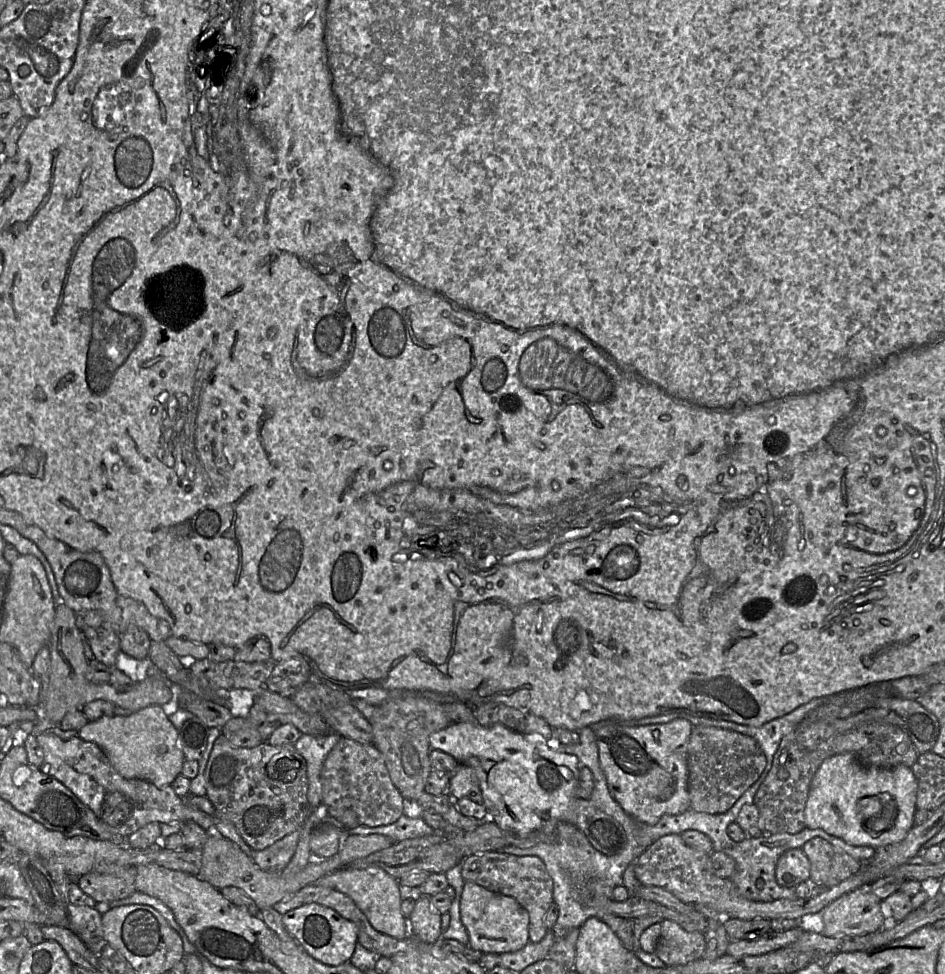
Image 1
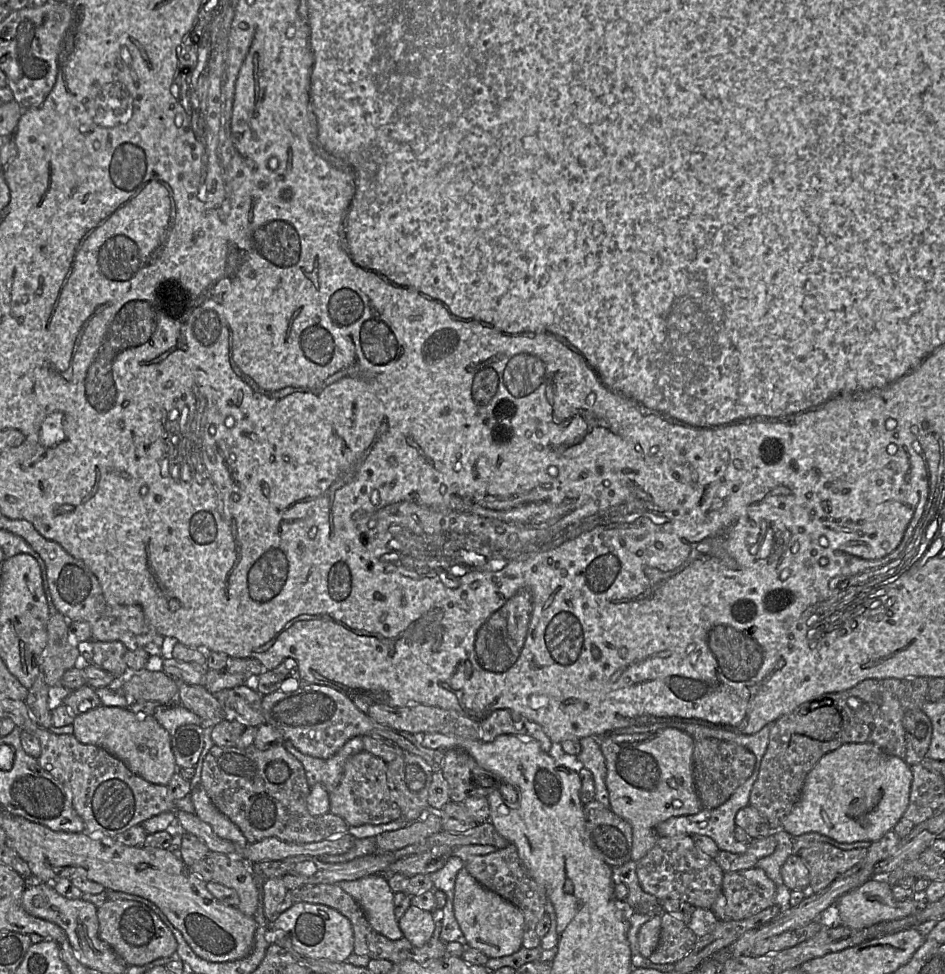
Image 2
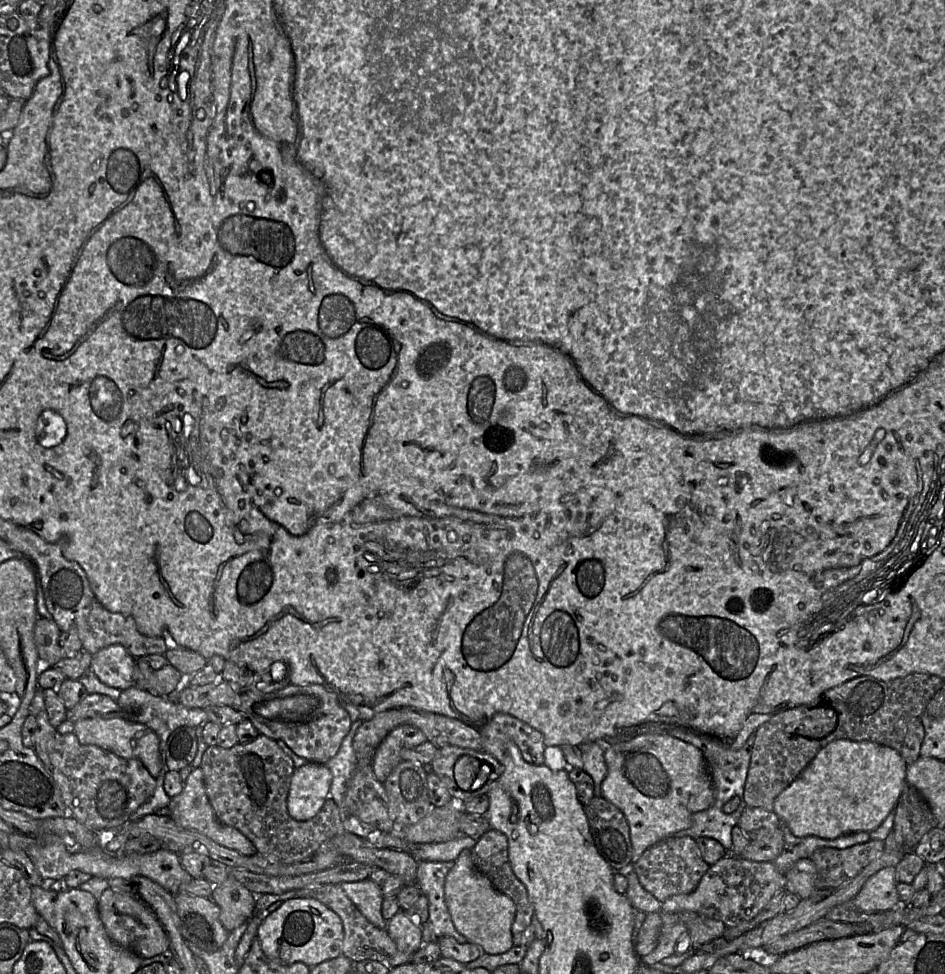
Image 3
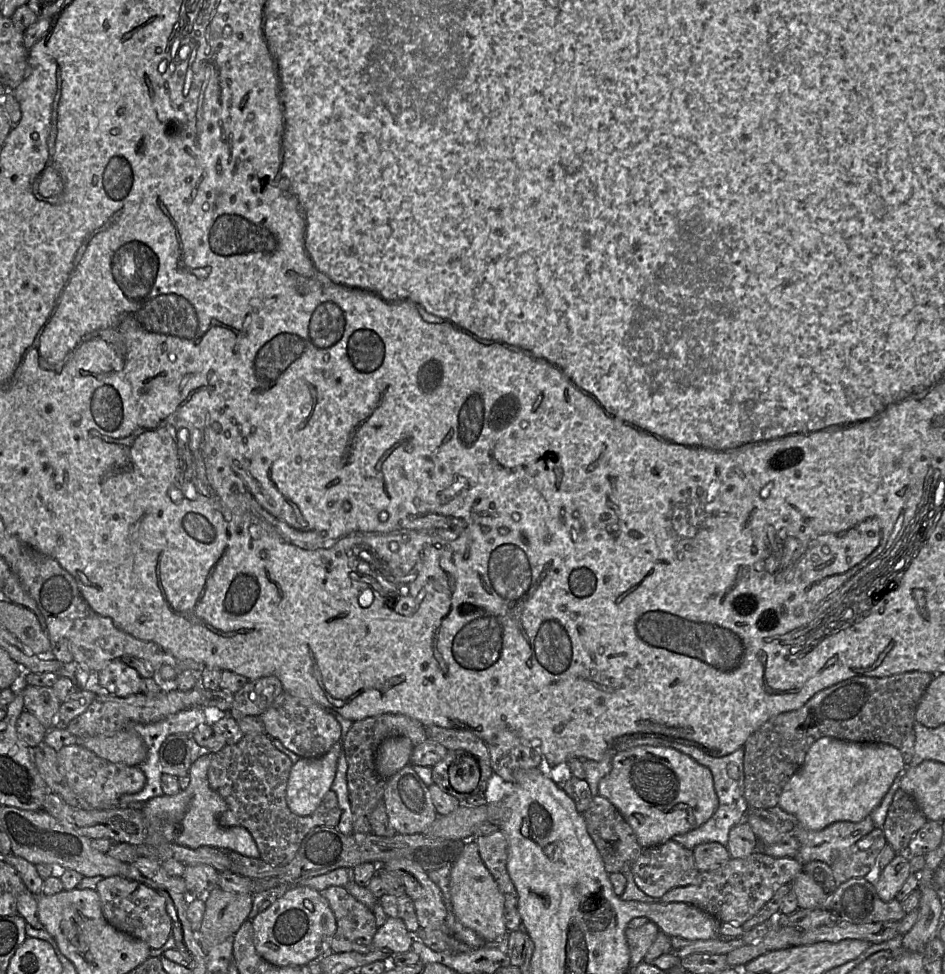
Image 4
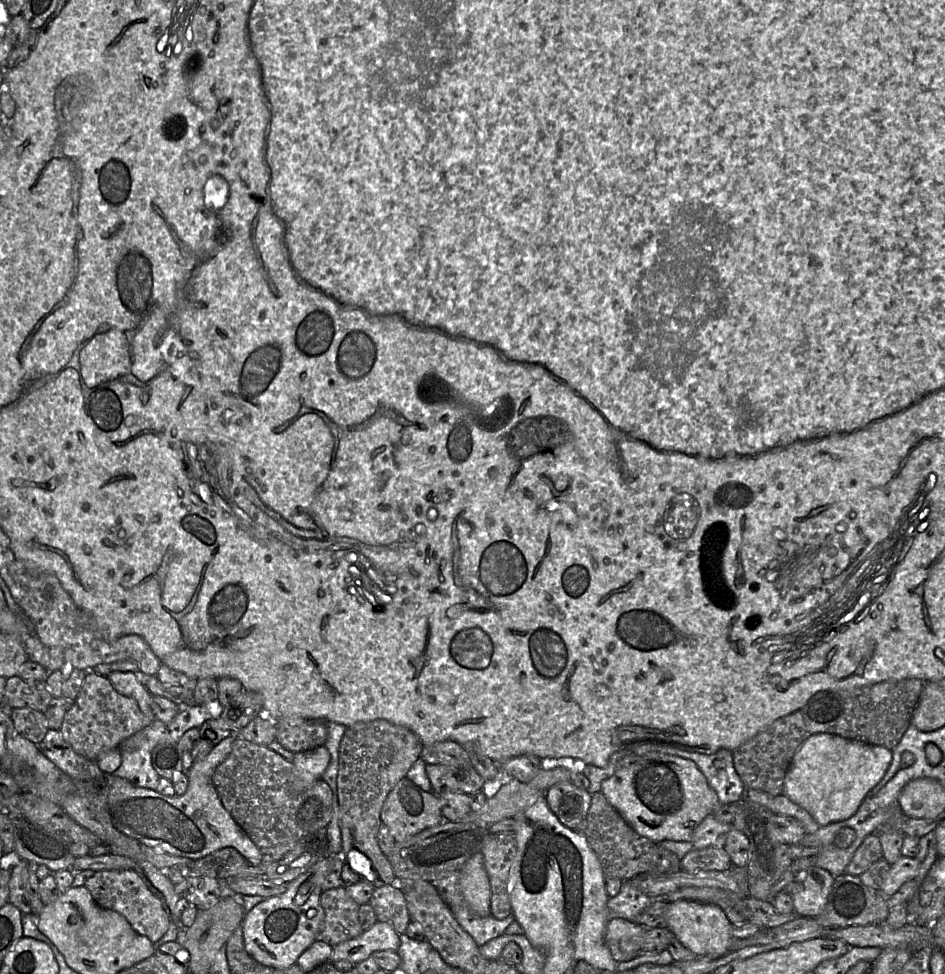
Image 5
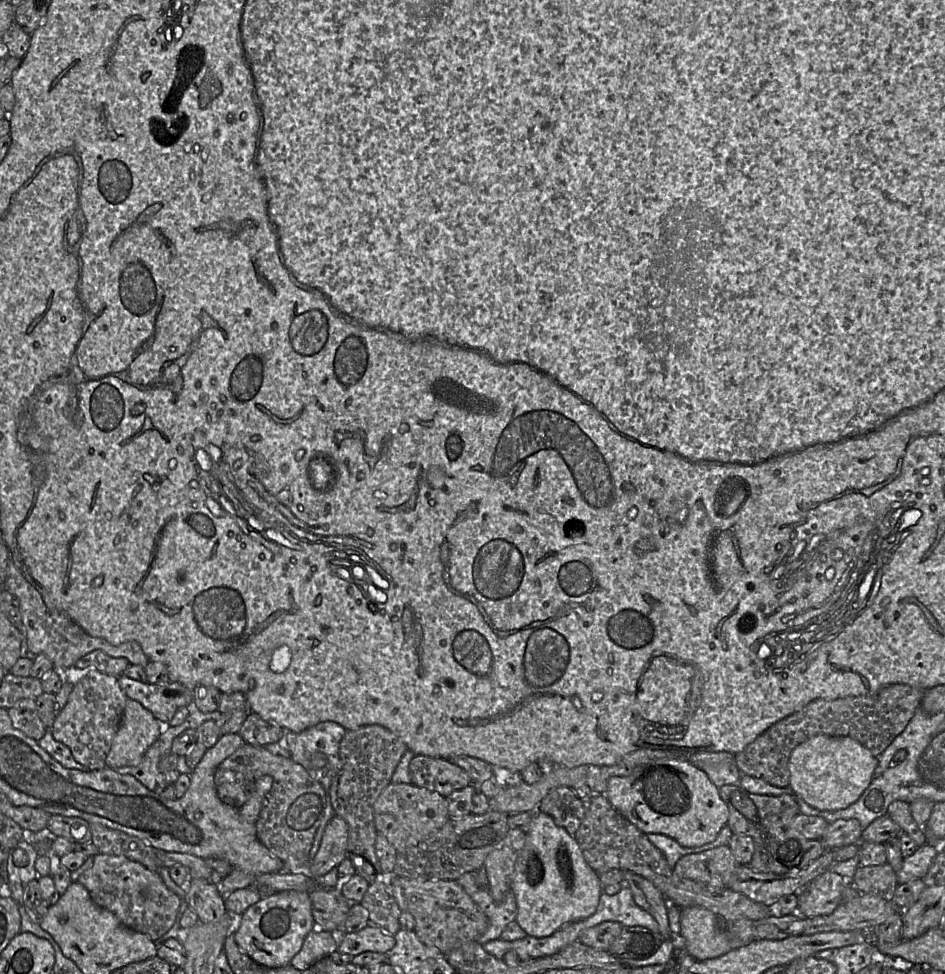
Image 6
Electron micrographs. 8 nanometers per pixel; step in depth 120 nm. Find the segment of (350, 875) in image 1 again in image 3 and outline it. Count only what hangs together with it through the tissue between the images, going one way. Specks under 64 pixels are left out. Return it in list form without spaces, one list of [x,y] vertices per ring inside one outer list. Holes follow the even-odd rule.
[[[366,879],[356,882],[342,882],[340,886],[370,923],[380,929],[386,929],[387,922],[381,913],[384,896],[377,883]]]

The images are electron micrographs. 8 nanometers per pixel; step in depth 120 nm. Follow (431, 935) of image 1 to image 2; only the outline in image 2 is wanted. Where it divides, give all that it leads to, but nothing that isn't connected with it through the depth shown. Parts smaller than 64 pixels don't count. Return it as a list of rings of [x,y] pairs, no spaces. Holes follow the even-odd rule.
[[[415,906],[407,909],[398,924],[403,937],[415,947],[423,947],[431,939],[435,929],[433,914]]]

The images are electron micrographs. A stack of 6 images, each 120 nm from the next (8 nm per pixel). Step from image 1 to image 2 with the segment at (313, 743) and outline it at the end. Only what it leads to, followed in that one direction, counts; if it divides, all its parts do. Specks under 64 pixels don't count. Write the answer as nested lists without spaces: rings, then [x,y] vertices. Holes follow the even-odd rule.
[[[356,736],[348,740],[339,751],[328,759],[305,755],[287,740],[283,746],[303,765],[309,786],[320,783],[328,792],[339,784],[348,758],[364,751],[363,736]]]

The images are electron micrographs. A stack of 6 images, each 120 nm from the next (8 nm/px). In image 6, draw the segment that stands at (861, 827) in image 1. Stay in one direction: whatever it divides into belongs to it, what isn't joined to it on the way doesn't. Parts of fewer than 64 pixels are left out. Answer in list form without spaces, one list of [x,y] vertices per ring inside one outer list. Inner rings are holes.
[[[818,734],[796,746],[789,758],[790,784],[795,794],[818,810],[836,811],[855,803],[874,777],[878,757],[848,736]]]

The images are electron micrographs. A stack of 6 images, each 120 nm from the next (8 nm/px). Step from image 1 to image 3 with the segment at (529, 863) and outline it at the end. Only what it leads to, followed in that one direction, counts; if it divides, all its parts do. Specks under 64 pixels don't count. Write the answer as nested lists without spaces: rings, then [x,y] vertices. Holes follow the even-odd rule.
[[[489,829],[477,841],[472,849],[475,867],[485,875],[492,885],[501,893],[512,899],[516,906],[515,918],[512,924],[514,946],[521,946],[523,931],[531,924],[534,917],[534,907],[529,899],[525,885],[514,874],[508,856],[508,840],[500,831]]]

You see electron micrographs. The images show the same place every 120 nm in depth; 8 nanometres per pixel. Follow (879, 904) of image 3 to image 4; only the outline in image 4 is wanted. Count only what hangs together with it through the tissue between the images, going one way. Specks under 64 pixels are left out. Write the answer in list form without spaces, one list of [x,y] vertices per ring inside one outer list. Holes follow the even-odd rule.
[[[897,854],[873,880],[878,897],[884,902],[895,899],[897,892],[910,874],[909,856]]]

